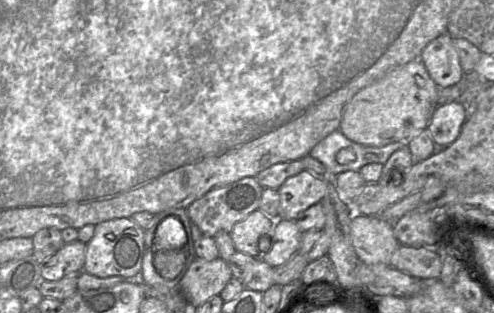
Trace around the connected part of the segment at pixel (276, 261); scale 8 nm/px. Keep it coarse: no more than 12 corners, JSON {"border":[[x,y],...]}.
{"border":[[276,219],[271,249],[261,258],[271,267],[298,252],[302,234],[294,220]]}

